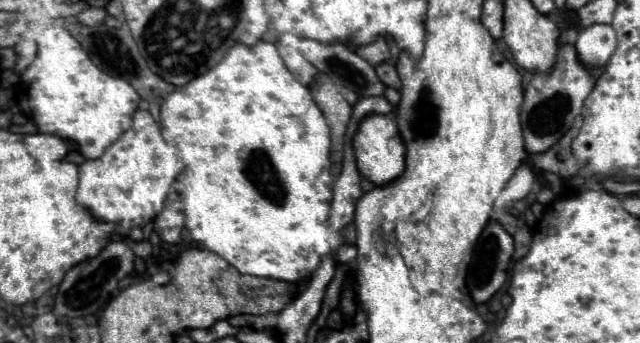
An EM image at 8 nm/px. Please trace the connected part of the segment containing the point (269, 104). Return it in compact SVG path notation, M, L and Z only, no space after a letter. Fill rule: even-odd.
M258 41L254 47L248 45L232 45L230 51L224 55L224 59L206 71L204 75L192 79L184 87L170 93L160 109L160 129L162 137L168 145L172 145L182 159L184 167L190 169L184 175L184 215L186 215L186 229L190 231L192 239L202 245L206 251L212 251L220 255L224 261L228 261L232 267L236 267L242 275L254 275L254 277L266 277L286 283L298 283L306 279L310 273L314 273L320 265L320 259L330 253L330 235L332 227L328 223L330 213L330 201L332 201L332 173L330 173L330 129L328 123L318 109L318 105L312 101L310 89L304 87L296 77L286 69L278 49L274 43Z

